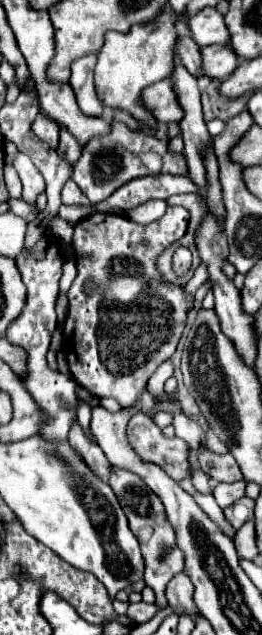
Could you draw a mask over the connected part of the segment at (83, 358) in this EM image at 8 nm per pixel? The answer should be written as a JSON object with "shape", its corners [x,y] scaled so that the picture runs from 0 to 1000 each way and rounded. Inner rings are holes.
{"shape":[[[645,324],[630,340],[576,350],[569,356],[538,356],[469,340],[385,337],[385,334],[363,334],[340,343],[286,353],[279,391],[302,403],[294,406],[302,431],[263,457],[263,491],[240,520],[271,520],[248,539],[263,586],[279,598],[302,608],[332,611],[347,620],[378,627],[439,627],[462,639],[492,643],[546,620],[561,598],[576,595],[592,580],[660,561],[706,517],[714,491],[737,488],[744,472],[737,466],[714,466],[698,460],[698,450],[653,450],[622,441],[622,435],[607,441],[607,425],[592,422],[592,409],[630,391],[645,391],[714,365],[714,353],[721,353],[721,334],[691,324]],[[340,438],[355,438],[378,447],[378,457],[355,466],[317,463],[317,447]]]}

